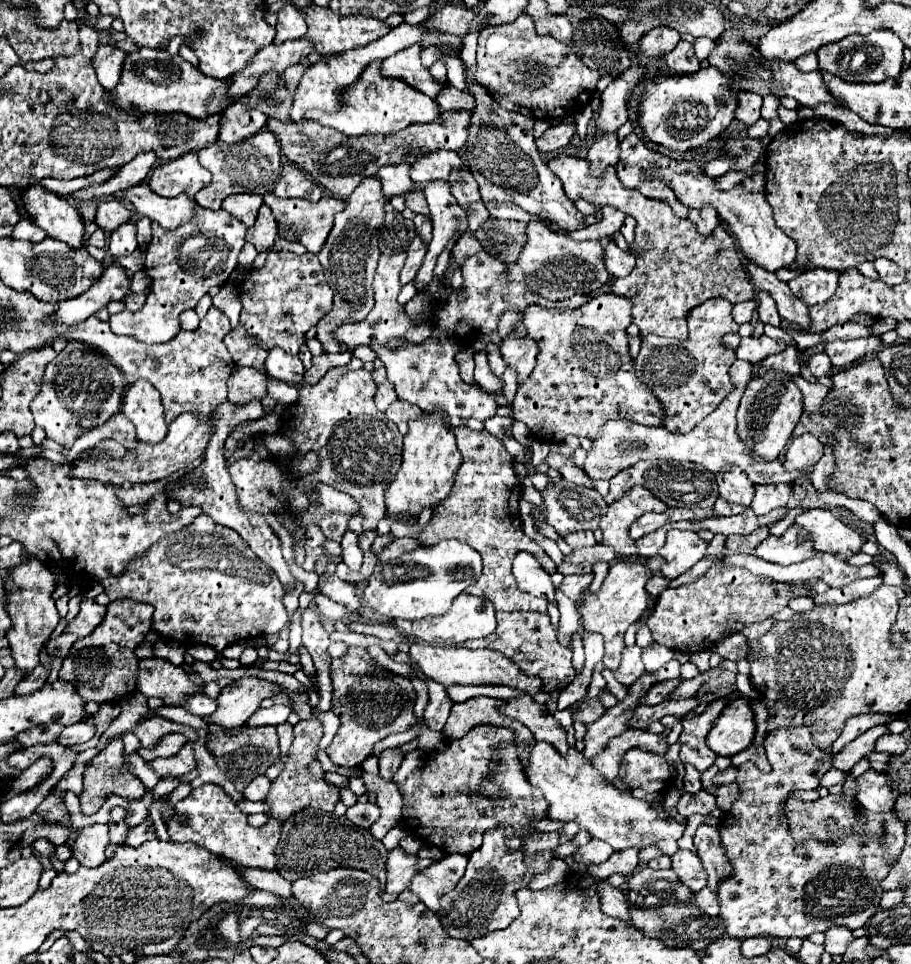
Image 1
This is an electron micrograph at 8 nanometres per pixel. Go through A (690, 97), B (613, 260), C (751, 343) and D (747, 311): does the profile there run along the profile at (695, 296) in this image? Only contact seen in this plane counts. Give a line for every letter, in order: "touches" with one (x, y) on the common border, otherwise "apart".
A: apart
B: touches (632, 269)
C: apart
D: touches (744, 300)

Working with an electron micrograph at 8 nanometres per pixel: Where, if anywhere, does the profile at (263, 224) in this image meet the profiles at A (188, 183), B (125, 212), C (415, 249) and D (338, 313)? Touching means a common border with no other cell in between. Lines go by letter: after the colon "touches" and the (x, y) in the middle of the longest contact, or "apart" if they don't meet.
A: apart
B: apart
C: apart
D: apart

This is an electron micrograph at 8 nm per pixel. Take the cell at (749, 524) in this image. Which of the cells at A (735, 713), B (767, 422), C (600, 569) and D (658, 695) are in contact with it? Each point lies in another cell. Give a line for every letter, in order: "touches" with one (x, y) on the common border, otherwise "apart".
A: apart
B: apart
C: apart
D: apart

